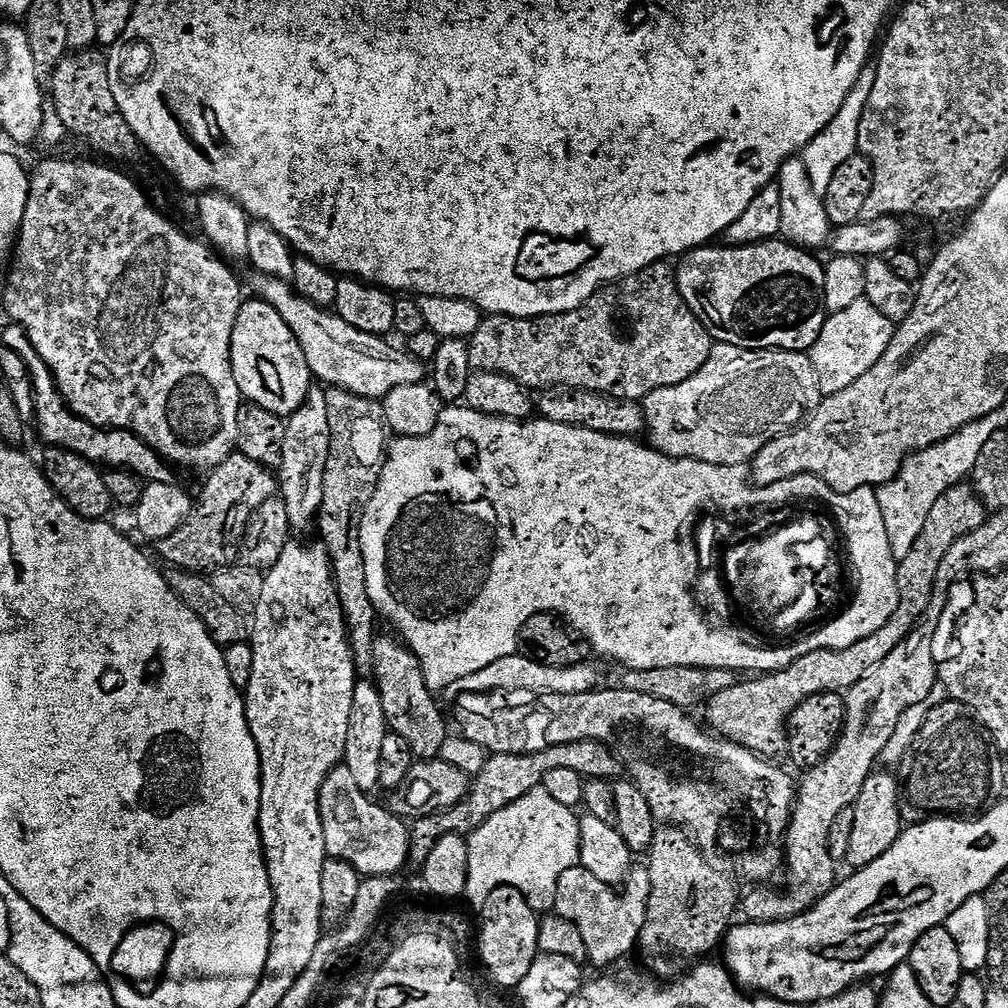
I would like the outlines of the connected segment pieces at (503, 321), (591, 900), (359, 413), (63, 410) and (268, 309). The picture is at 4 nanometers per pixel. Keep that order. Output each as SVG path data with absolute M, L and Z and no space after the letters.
M668 262L652 264L648 268L643 268L641 272L636 272L632 276L626 276L623 280L617 280L607 286L601 287L589 298L583 306L575 308L569 312L559 312L556 316L536 316L532 320L523 320L513 316L490 316L485 315L480 321L478 330L467 341L468 357L470 358L470 369L477 372L493 372L499 376L505 376L511 380L516 380L525 390L540 388L539 390L559 390L561 388L571 388L582 392L599 392L613 398L623 398L633 402L643 401L654 390L659 388L669 388L678 386L678 382L686 382L710 358L714 347L714 341L707 328L701 324L700 319L686 306L682 294L676 285L676 273L673 265Z
M579 866L566 870L562 878L554 881L555 911L562 918L574 922L582 930L582 942L586 942L587 963L596 970L604 970L607 964L616 964L628 956L640 940L640 931L648 913L650 874L647 867L636 866L623 881L624 889L615 892L607 879L595 876Z
M328 388L324 397L330 426L330 450L324 471L318 540L329 554L336 586L340 590L345 588L360 590L364 586L364 563L360 548L354 546L354 529L357 527L358 517L374 498L384 467L386 459L384 414L377 401L343 392L341 388Z
M30 346L23 349L22 355L25 360L30 362L32 391L36 394L34 424L40 427L40 436L45 440L43 441L45 445L53 448L68 449L86 460L92 456L89 463L95 466L104 466L108 460L112 460L108 467L112 470L119 469L116 460L124 460L124 470L131 470L148 482L166 484L173 479L173 469L165 463L162 457L149 444L144 443L139 435L123 430L98 428L88 420L83 420L81 416L75 416L72 413L72 409L64 403L63 396L57 392L56 380L52 377L50 369L42 362L42 358Z
M259 298L245 299L238 310L232 335L232 373L238 382L241 397L281 418L287 418L304 405L314 377L298 338L286 326L282 314Z

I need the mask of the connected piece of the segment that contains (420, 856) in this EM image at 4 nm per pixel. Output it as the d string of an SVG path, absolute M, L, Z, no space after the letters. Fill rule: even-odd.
M583 740L547 748L534 754L489 755L481 772L469 783L468 792L462 798L462 802L429 816L419 816L417 820L411 821L408 829L408 855L411 863L423 866L426 858L430 858L430 850L434 850L434 846L442 838L471 836L472 832L487 822L491 815L498 814L498 810L506 810L506 806L518 802L518 798L530 794L530 790L541 787L546 774L550 774L550 770L574 770L585 778L595 777L597 775L596 767L600 764L600 752L602 753L601 745Z

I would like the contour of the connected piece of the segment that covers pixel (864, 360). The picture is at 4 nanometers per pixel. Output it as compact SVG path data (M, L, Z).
M865 299L846 306L846 310L831 313L818 334L818 342L814 342L810 350L821 397L833 396L846 390L846 386L854 386L854 382L858 382L858 378L872 369L882 354L886 354L896 329L897 325L892 324L886 314L874 310Z

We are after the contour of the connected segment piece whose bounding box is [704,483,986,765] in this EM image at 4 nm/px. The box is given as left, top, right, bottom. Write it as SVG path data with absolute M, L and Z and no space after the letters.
M967 483L955 484L953 488L946 490L946 494L942 494L942 498L934 502L930 514L926 514L926 526L922 526L922 534L918 534L914 550L910 550L910 554L899 561L896 577L900 601L894 614L888 617L888 624L882 626L878 634L872 634L848 649L811 652L782 671L759 675L747 679L750 680L748 682L739 681L736 686L719 692L704 708L709 729L724 739L761 755L769 763L787 763L790 758L787 723L792 712L802 702L820 693L848 691L864 674L872 672L874 666L880 664L888 654L892 654L907 636L912 635L930 602L934 578L937 577L938 566L946 557L946 552L964 535L984 525L985 512L984 504Z

